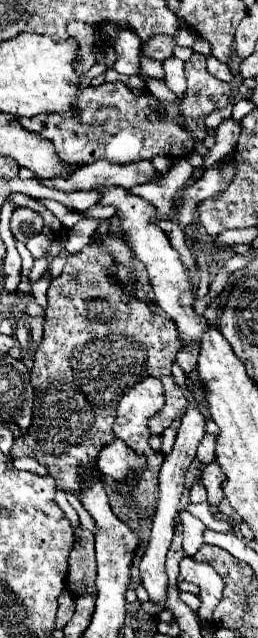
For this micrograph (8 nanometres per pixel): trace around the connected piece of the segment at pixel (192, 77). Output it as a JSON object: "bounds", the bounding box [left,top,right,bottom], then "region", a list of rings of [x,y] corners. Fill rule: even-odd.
{"bounds":[20,54,232,164],"region":[[[192,54],[192,58],[184,64],[184,74],[188,86],[184,96],[180,96],[174,104],[164,104],[146,90],[142,94],[134,94],[122,82],[104,82],[96,88],[88,88],[72,112],[20,118],[20,124],[30,132],[52,140],[56,154],[68,164],[92,164],[96,160],[130,164],[136,160],[152,160],[158,154],[184,158],[194,152],[196,140],[204,140],[208,136],[208,128],[204,126],[204,116],[208,114],[206,110],[224,108],[230,102],[228,94],[232,92],[230,84],[220,82],[206,72],[206,56],[202,54]],[[156,108],[164,108],[164,112],[158,112]],[[180,116],[184,116],[184,126],[178,124]]]}

